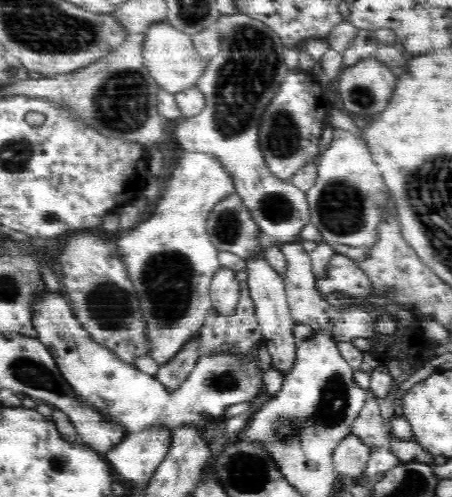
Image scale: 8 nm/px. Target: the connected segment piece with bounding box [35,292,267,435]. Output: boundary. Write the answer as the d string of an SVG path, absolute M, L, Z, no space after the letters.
M48 292L36 306L35 327L38 331L38 340L48 347L69 385L72 385L82 397L116 415L132 433L146 427L162 426L173 429L188 428L203 435L212 423L228 418L226 414L228 408L244 402L254 402L260 396L267 396L264 385L265 371L264 366L260 365L260 354L254 348L240 350L236 341L221 343L214 350L199 353L198 361L193 364L188 376L179 385L170 389L154 375L148 375L136 366L120 362L109 350L97 345L74 320L66 298L59 292L53 295Z

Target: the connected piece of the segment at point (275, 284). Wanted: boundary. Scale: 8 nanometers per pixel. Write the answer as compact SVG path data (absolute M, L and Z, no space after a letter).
M263 256L258 260L248 262L247 265L248 278L246 282L253 300L254 314L261 328L261 338L268 348L268 354L270 354L270 370L278 372L280 378L286 381L286 376L290 376L290 372L294 370L294 364L296 364L299 341L296 340L296 334L294 334L296 321L290 313L285 281L278 279L278 275L266 264Z

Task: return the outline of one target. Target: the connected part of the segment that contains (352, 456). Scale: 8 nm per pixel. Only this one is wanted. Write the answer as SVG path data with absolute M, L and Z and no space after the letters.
M350 432L341 438L333 448L331 464L342 476L350 476L360 481L366 468L371 447L364 443L358 433Z

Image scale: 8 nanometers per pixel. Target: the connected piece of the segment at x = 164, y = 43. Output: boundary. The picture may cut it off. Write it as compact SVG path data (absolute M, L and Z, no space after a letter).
M154 23L149 26L146 33L147 40L144 42L143 63L159 86L159 90L174 97L178 93L196 86L198 80L204 76L206 68L210 66L211 59L200 55L194 39L172 28L170 24Z

